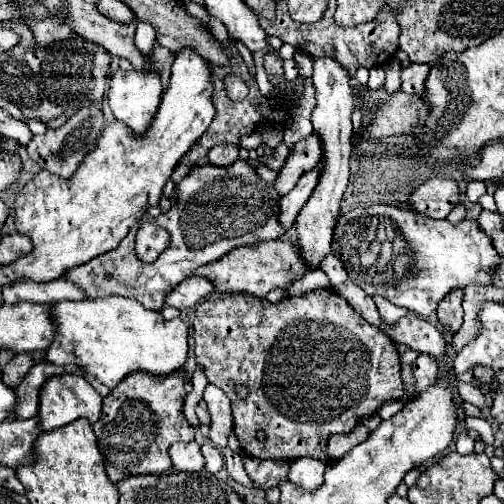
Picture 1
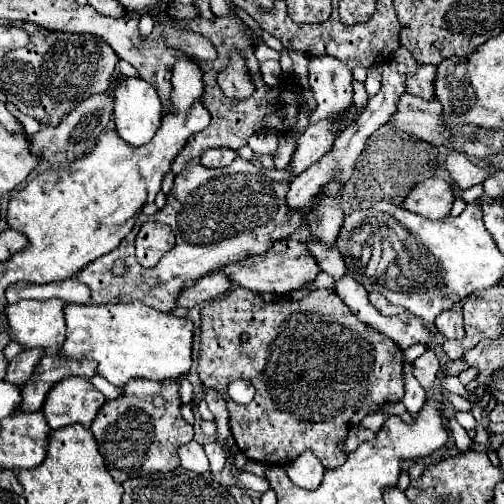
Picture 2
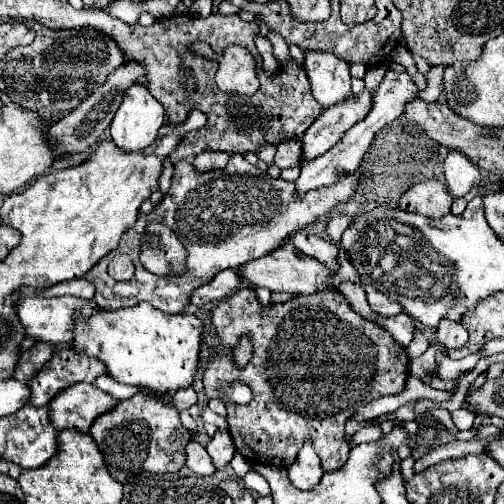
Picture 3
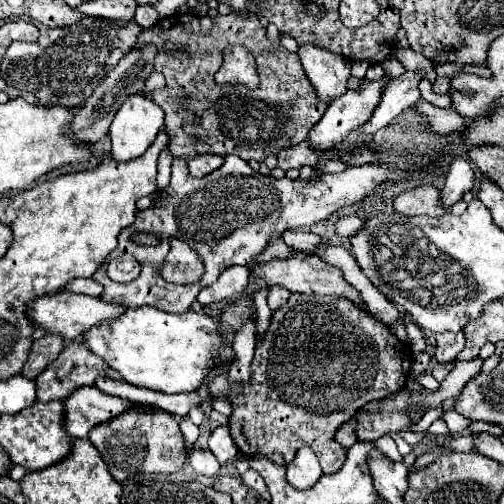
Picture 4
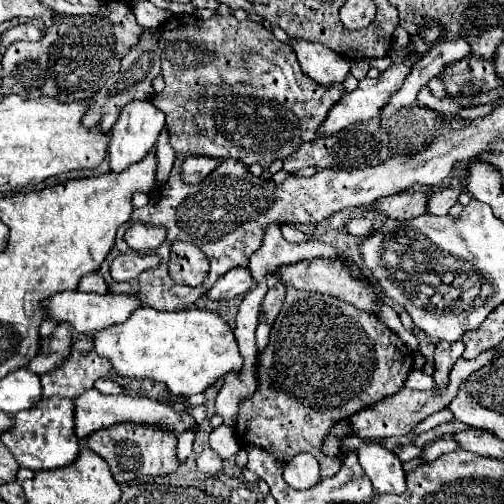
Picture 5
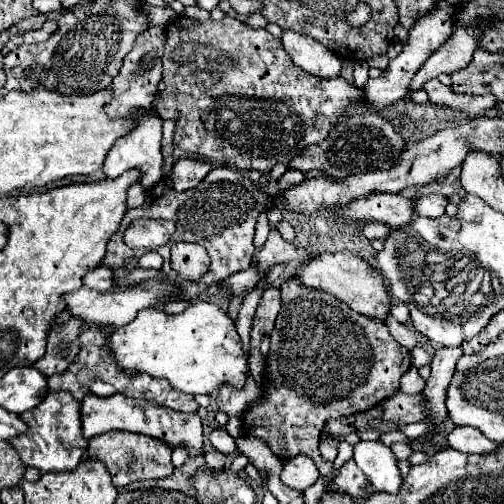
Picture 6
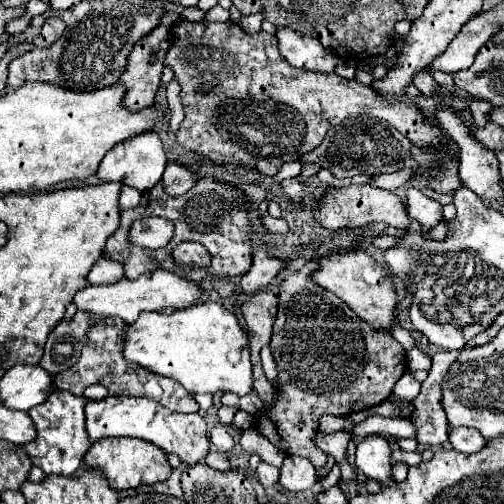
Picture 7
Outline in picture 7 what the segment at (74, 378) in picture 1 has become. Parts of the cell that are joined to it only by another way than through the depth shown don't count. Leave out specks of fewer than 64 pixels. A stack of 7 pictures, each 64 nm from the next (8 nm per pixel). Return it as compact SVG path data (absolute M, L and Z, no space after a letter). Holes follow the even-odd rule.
M108 396L104 400L88 400L86 402L86 432L90 436L90 442L96 442L100 438L108 436L130 436L130 438L144 438L162 450L166 454L178 454L182 462L196 464L202 462L204 456L208 454L208 434L206 434L206 422L200 414L178 414L170 412L168 408L156 404L154 400L148 398L130 398L130 396Z

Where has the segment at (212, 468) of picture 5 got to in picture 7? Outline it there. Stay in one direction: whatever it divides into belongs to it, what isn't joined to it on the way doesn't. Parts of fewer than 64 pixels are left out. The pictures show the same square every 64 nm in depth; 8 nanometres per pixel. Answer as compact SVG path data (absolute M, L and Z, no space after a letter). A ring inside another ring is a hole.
M210 452L206 456L206 464L214 470L228 470L230 468L230 462L228 462L228 454L224 452Z

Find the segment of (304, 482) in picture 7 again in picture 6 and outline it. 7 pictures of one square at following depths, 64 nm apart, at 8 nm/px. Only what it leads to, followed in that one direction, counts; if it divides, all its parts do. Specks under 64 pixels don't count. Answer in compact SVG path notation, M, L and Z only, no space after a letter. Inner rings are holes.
M300 454L300 456L284 462L284 470L282 470L280 478L288 488L304 492L306 488L310 488L320 478L320 474L318 474L314 460Z

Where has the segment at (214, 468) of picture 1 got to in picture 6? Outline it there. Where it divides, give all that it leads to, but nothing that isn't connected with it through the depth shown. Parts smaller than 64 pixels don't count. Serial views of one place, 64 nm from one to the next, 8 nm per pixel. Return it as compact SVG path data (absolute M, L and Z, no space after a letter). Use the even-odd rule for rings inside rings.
M214 428L210 432L210 442L212 446L222 452L224 456L230 456L230 454L236 454L236 440L228 434L226 428Z

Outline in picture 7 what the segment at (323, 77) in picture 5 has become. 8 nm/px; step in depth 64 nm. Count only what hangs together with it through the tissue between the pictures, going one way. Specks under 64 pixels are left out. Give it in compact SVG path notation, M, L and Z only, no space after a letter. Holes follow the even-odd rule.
M278 28L276 38L284 60L292 66L324 74L332 74L336 70L336 56L330 50L326 50L316 38L298 34L292 28Z

